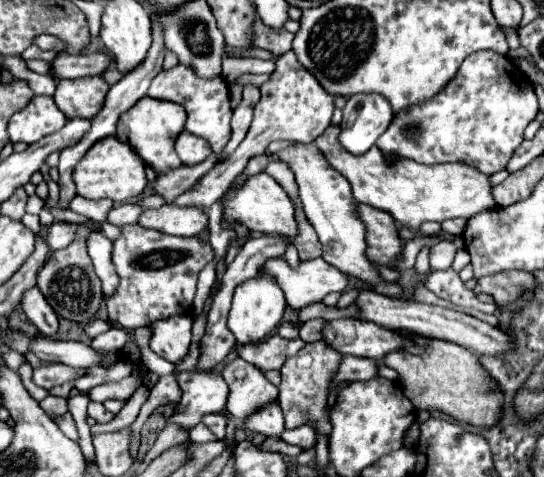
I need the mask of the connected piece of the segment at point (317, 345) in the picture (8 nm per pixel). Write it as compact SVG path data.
M324 340L306 344L296 356L288 358L284 366L280 368L282 372L282 382L280 382L280 408L284 412L286 428L300 428L300 426L312 426L318 430L322 436L330 436L330 426L328 426L328 388L332 384L332 376L336 374L336 366L340 366L342 356L324 344Z

